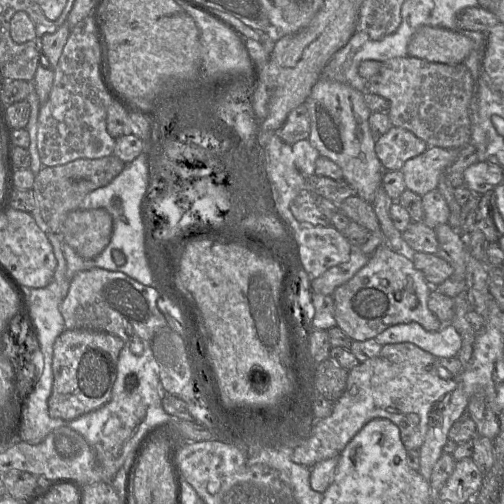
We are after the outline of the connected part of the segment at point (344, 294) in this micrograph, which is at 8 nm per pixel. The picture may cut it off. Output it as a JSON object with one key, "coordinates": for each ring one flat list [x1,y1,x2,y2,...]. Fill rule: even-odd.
{"coordinates":[[383,243,376,248,368,263,349,281,337,287,332,294,336,326,352,341,357,342,374,339,391,326,410,322,421,325,428,332,437,332,443,324,427,306,429,295,433,289,423,273,415,268,408,254,394,252]]}

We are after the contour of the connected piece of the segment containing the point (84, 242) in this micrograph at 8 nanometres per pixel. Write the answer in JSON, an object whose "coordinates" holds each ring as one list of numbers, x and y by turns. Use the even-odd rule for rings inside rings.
{"coordinates":[[104,208,72,210,61,225,62,239,85,259,100,254,111,234,112,217]]}

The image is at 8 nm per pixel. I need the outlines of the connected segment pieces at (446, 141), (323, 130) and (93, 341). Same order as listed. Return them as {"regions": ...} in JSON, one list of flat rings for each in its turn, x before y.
{"regions":[[[413,57,392,58,381,62,380,71,367,83,367,92,385,98,389,102,388,117,394,127,404,128,420,138,428,147,460,150,471,140,471,103,475,81,463,64,447,65,431,63]],[[320,77,304,104,310,116,310,144,320,156,341,168,342,179,356,191,358,197,373,203,385,170,375,153,376,139,369,127,372,112,365,103,364,93,347,84]],[[64,330,53,345,49,416,69,421,108,403,117,376,118,357,125,344,121,338,106,332]]]}

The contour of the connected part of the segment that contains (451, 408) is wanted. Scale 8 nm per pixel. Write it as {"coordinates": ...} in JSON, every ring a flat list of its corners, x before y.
{"coordinates":[[459,385,451,394,437,402,429,415,425,440,419,449,419,473,429,483,433,467,443,454,443,446,449,440,449,430,462,415,466,414,468,401]]}

